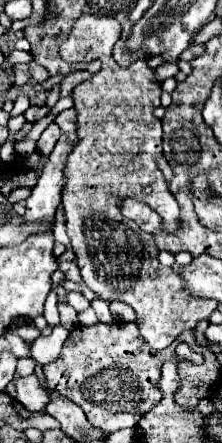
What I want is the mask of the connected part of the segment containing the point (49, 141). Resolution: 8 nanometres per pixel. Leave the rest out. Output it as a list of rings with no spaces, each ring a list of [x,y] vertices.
[[[49,124],[47,130],[45,130],[45,132],[41,134],[41,138],[39,138],[37,152],[47,158],[47,156],[53,152],[53,148],[55,148],[55,144],[57,144],[57,140],[59,140],[59,134],[61,134],[61,130],[57,128],[57,124]]]

